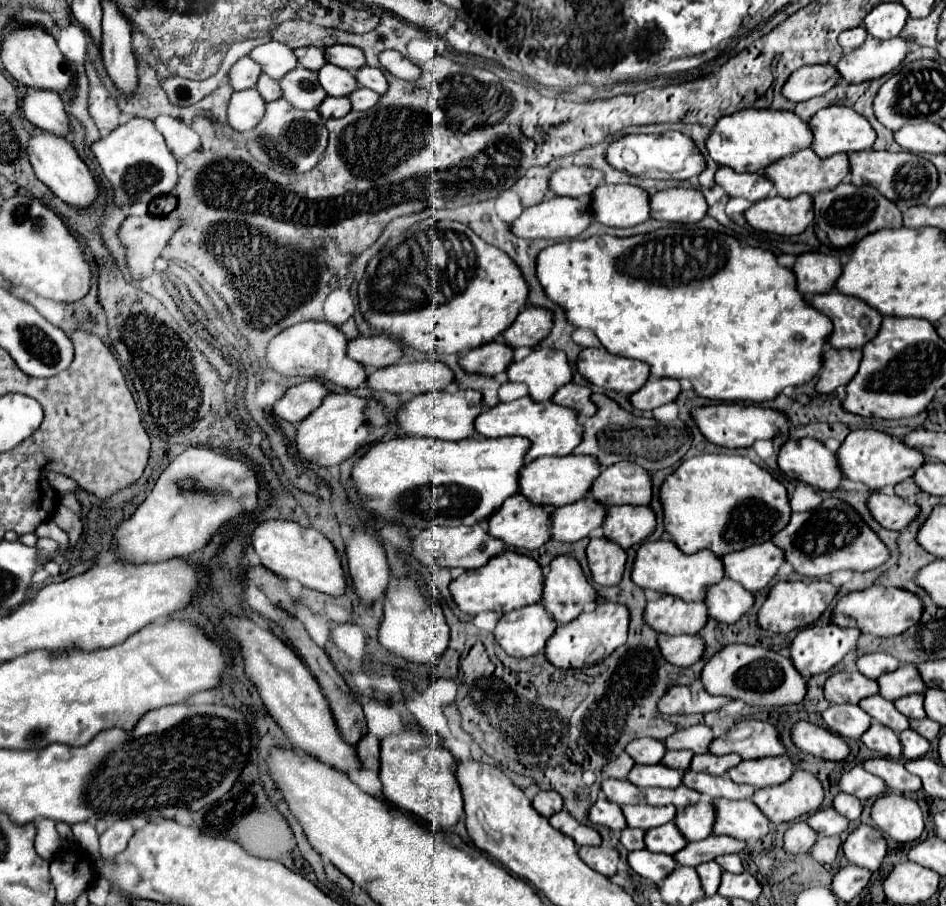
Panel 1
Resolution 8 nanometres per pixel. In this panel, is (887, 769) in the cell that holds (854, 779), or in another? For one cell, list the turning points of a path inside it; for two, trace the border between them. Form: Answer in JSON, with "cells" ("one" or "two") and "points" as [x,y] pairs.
{"cells":"two","points":[[861,764],[863,768],[867,769],[867,772],[872,772],[875,776],[883,779],[889,791]]}

